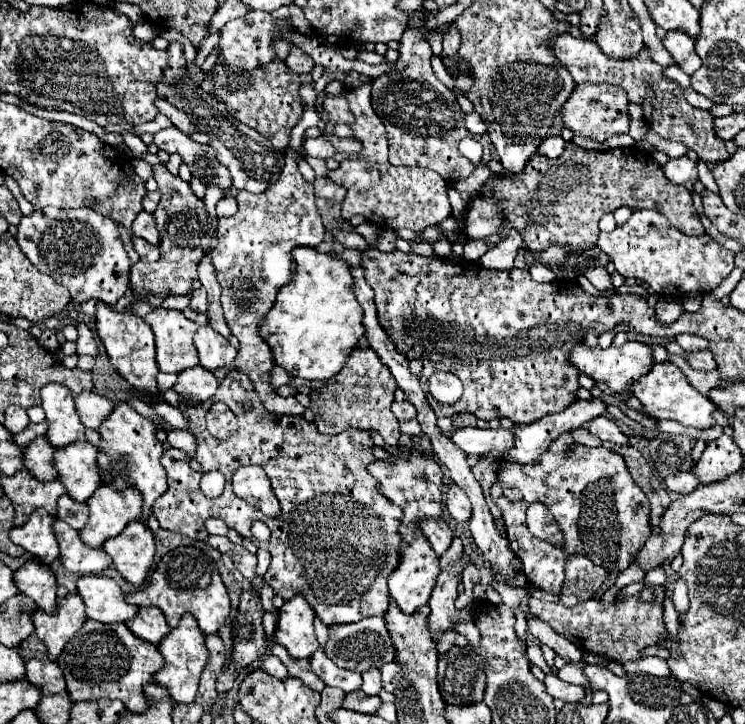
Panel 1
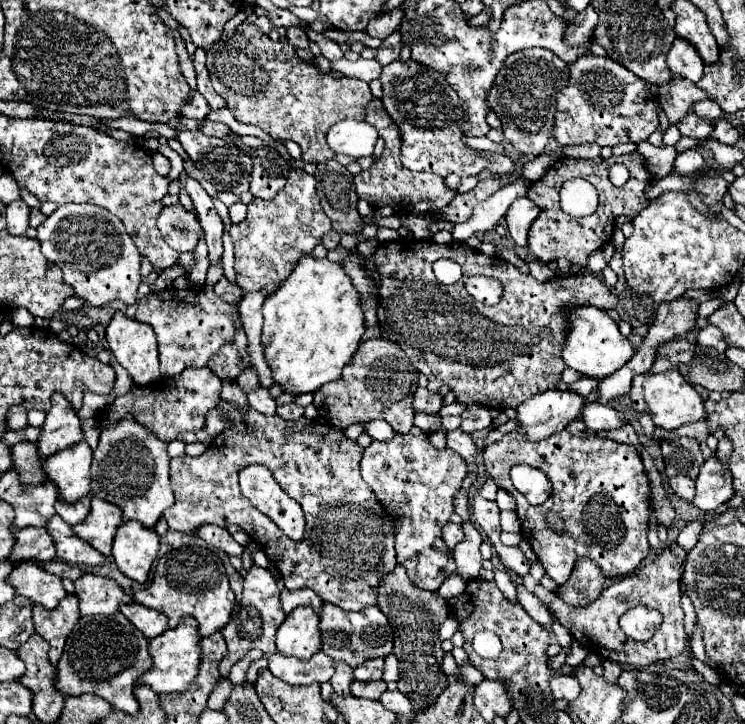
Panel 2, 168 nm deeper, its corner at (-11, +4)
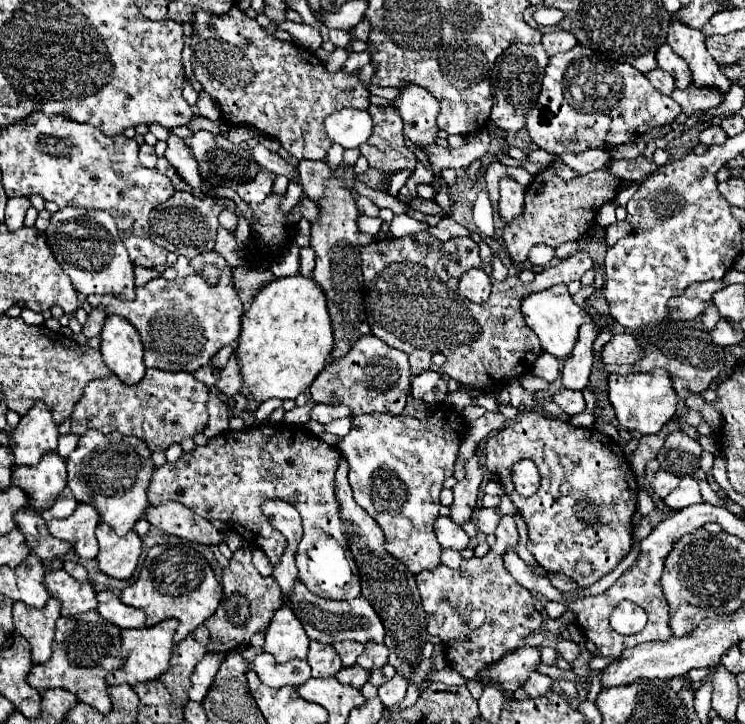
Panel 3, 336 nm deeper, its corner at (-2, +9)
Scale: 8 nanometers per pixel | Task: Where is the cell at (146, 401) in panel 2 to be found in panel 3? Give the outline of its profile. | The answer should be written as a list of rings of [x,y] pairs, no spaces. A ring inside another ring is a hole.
[[[147,370],[145,378],[135,386],[127,386],[115,376],[107,376],[87,384],[85,394],[73,410],[71,432],[83,436],[83,432],[89,428],[95,428],[103,434],[117,430],[145,440],[151,452],[167,450],[171,444],[203,432],[209,422],[207,400],[209,388],[199,384],[191,372]]]

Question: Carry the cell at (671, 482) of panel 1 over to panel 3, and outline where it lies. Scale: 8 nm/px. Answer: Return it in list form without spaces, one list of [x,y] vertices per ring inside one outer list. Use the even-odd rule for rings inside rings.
[[[659,470],[659,472],[655,474],[655,480],[653,480],[653,490],[655,490],[655,494],[663,500],[663,498],[669,496],[669,492],[671,492],[677,484],[679,484],[679,478],[677,478],[675,474],[665,472],[665,470]]]

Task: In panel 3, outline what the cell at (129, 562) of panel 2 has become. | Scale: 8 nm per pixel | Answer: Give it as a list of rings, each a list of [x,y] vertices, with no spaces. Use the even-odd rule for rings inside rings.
[[[101,522],[95,534],[99,540],[99,568],[113,578],[131,578],[141,556],[141,538],[137,536],[137,532],[117,536],[113,528],[107,528],[107,524]]]

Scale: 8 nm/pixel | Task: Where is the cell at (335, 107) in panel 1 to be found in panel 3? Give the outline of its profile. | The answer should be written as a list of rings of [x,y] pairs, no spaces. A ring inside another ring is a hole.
[[[237,6],[231,8],[227,16],[215,16],[211,12],[195,8],[191,50],[193,74],[201,82],[203,90],[209,92],[213,100],[217,100],[223,120],[231,126],[253,126],[259,132],[277,138],[283,148],[297,160],[323,160],[327,156],[331,140],[323,132],[323,120],[331,112],[341,108],[369,108],[369,90],[363,86],[357,74],[347,74],[343,70],[329,72],[313,52],[265,34],[259,22],[249,18]]]

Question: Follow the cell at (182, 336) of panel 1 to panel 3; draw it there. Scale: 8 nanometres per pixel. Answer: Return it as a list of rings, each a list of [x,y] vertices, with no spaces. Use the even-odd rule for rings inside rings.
[[[203,252],[191,260],[197,266],[193,276],[165,280],[155,278],[145,286],[137,286],[135,300],[115,300],[115,296],[87,296],[91,306],[103,306],[107,314],[127,318],[141,334],[145,348],[145,366],[171,370],[171,372],[195,372],[199,366],[207,364],[219,348],[235,342],[239,338],[239,324],[243,316],[243,304],[239,302],[233,284],[231,268],[215,252]],[[203,264],[215,264],[221,270],[219,282],[211,286],[203,280]]]

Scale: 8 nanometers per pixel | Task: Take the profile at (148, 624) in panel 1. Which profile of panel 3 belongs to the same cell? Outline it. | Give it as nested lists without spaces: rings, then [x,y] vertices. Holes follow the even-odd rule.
[[[99,592],[97,612],[119,628],[145,628],[145,612],[123,604],[113,592]]]

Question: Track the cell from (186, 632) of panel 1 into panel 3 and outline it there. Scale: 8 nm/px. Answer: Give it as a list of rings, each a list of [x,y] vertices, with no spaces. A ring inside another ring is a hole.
[[[167,618],[155,626],[149,628],[141,628],[141,630],[121,630],[121,638],[123,638],[123,656],[125,656],[125,664],[123,668],[111,672],[107,676],[109,684],[139,684],[139,682],[147,682],[147,680],[157,680],[159,676],[163,676],[163,672],[167,672],[169,668],[169,660],[171,660],[171,652],[175,648],[173,636],[177,630],[177,620],[175,618]]]

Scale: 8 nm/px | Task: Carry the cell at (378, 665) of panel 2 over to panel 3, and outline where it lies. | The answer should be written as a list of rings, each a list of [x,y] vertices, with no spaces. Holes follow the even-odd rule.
[[[341,642],[341,644],[335,644],[341,660],[343,660],[343,666],[355,666],[357,664],[357,658],[363,654],[363,644],[359,642]]]

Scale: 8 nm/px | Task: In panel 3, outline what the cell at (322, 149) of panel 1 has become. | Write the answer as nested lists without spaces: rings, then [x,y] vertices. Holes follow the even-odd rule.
[[[355,108],[333,112],[331,116],[327,116],[323,126],[327,138],[343,148],[359,148],[363,142],[369,140],[373,130],[373,122],[367,110],[355,110]]]

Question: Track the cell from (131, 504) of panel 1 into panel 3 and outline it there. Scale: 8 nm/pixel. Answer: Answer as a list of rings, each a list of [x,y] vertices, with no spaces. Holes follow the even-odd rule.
[[[79,504],[69,518],[51,520],[47,522],[47,528],[55,538],[73,544],[75,552],[81,558],[95,558],[99,552],[95,538],[97,524],[99,512],[95,512],[95,508],[91,508],[89,504]]]

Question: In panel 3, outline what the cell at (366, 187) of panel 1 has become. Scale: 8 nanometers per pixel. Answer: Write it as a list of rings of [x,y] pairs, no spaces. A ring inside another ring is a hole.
[[[369,106],[367,112],[371,114],[373,118],[373,134],[371,138],[359,146],[361,154],[369,160],[369,168],[367,172],[359,174],[357,180],[363,182],[365,186],[373,188],[373,190],[379,190],[379,192],[387,192],[389,190],[389,180],[393,174],[397,174],[399,170],[415,170],[417,166],[417,158],[415,154],[405,146],[405,140],[403,140],[403,122],[401,122],[401,116],[397,114],[395,108],[377,108],[377,106]]]

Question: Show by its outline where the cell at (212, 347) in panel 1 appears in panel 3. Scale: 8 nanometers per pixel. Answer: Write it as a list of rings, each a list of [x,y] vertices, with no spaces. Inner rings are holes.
[[[205,364],[203,368],[195,370],[195,378],[201,380],[203,384],[207,384],[207,386],[213,386],[221,378],[221,370],[215,368],[213,364]]]

